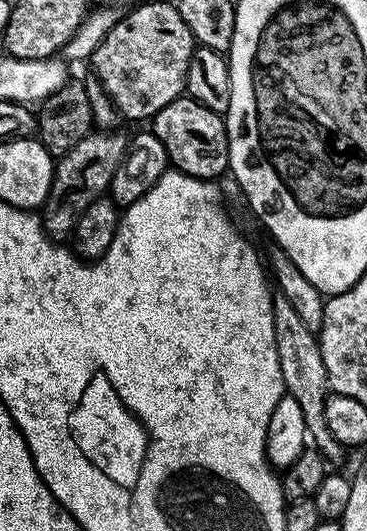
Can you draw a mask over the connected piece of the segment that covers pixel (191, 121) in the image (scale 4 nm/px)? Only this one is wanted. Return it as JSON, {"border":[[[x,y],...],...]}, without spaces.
{"border":[[[183,95],[168,103],[152,119],[152,131],[160,143],[164,143],[164,151],[168,151],[170,165],[193,177],[218,179],[230,167],[228,151],[228,135],[223,114],[204,107],[193,97]]]}

